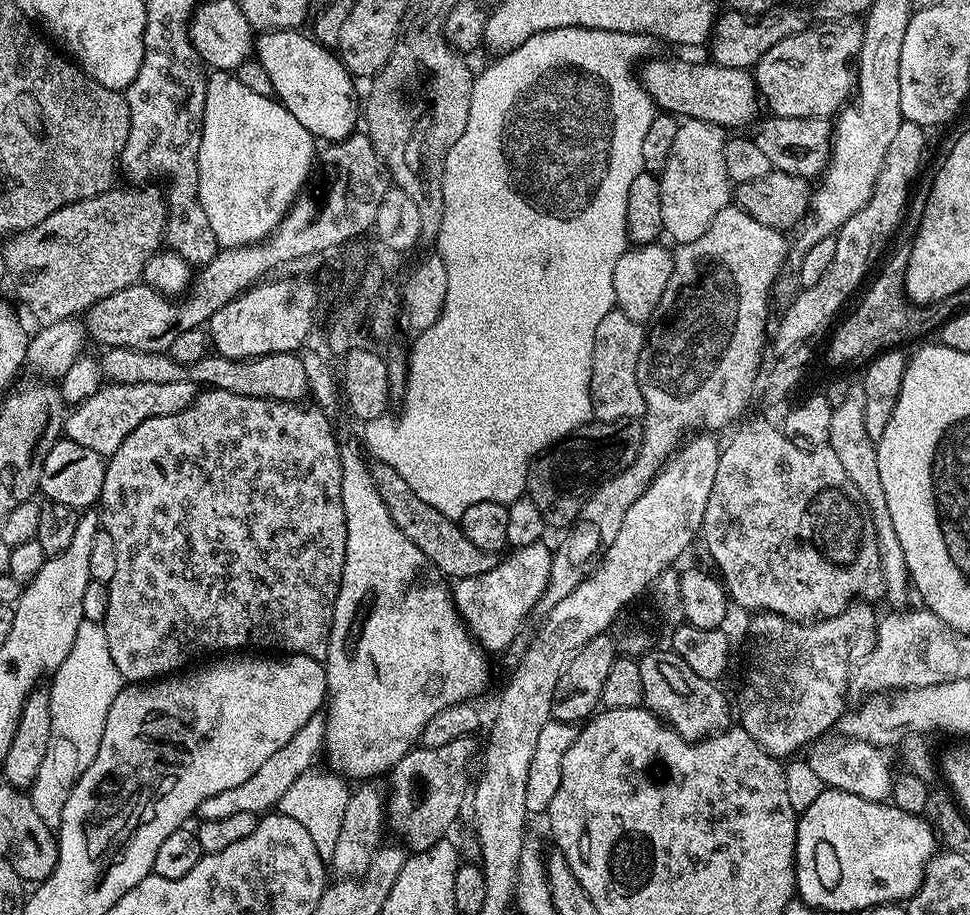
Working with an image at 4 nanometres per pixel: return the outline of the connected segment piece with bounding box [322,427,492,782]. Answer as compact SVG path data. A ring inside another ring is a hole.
M337 427L337 428L336 428L336 429L335 429L335 434L336 434L336 445L337 445L337 446L338 446L338 454L339 454L339 455L340 455L340 469L341 469L341 470L342 470L342 510L343 510L343 511L344 511L344 513L345 513L345 514L346 514L346 562L345 562L345 563L344 563L344 565L343 565L343 566L342 566L342 582L341 582L341 583L340 583L340 585L339 585L339 586L338 586L338 598L337 598L337 599L336 599L336 601L335 601L335 602L334 602L334 618L333 618L333 619L332 619L332 629L331 629L331 630L330 630L330 646L329 646L329 647L328 647L328 653L327 653L327 654L326 654L326 658L325 658L325 659L324 659L324 660L323 660L323 662L322 662L322 663L323 663L323 666L324 666L324 669L325 669L325 670L326 670L326 682L327 682L327 683L328 683L328 694L327 694L327 697L326 697L326 715L325 715L325 716L324 716L324 752L325 752L325 753L326 753L326 760L327 760L327 756L328 756L328 764L329 764L329 765L328 765L328 764L327 764L327 767L328 767L328 768L329 768L329 769L331 769L331 771L332 771L332 772L333 772L333 773L336 773L336 774L339 774L339 775L341 775L341 776L343 776L343 777L345 777L345 778L351 778L351 776L353 776L353 778L354 778L354 779L356 779L356 782L368 782L368 781L371 781L371 780L372 780L372 779L373 779L373 778L376 778L376 777L372 777L372 776L380 776L380 775L382 775L382 774L383 774L383 772L384 772L384 775L385 775L385 774L388 774L388 773L391 773L391 770L392 770L392 768L393 768L393 767L394 767L394 766L395 766L395 765L396 765L396 763L398 763L398 761L399 761L399 760L401 760L401 759L402 759L402 757L404 757L404 756L405 756L405 755L406 755L406 754L407 754L407 752L411 752L411 751L412 751L412 749L413 749L413 748L415 748L415 747L417 747L417 745L419 745L419 744L420 744L420 735L421 735L421 734L422 734L422 730L424 730L424 729L425 729L425 728L426 728L426 722L430 722L430 718L434 718L434 714L438 714L438 713L440 713L440 711L442 711L442 710L446 710L446 706L454 706L454 705L455 705L455 704L462 704L462 703L465 703L465 702L468 702L468 701L471 701L471 700L472 700L472 699L473 699L473 698L476 698L476 697L472 697L472 696L480 696L480 695L482 695L482 694L483 694L483 692L484 692L484 691L486 691L486 690L487 690L487 688L488 688L488 679L490 679L490 678L491 678L491 676L492 676L492 672L491 672L491 670L490 670L490 669L488 669L488 659L490 659L490 656L489 656L489 653L488 653L488 652L487 652L487 651L485 651L485 649L483 649L483 648L481 648L481 647L480 647L480 645L479 645L479 643L477 643L477 641L476 641L476 640L475 640L475 639L474 639L474 637L473 637L473 635L472 635L472 633L471 633L471 631L469 631L469 629L468 629L468 628L467 628L467 627L466 627L466 624L465 624L465 621L464 621L464 620L462 620L462 619L461 619L461 617L460 617L460 614L459 614L459 612L457 612L457 610L456 610L456 603L454 603L454 602L453 602L453 600L452 600L452 594L451 594L451 591L450 591L450 588L449 588L449 585L448 585L448 584L447 584L447 583L446 583L446 580L445 580L445 577L444 577L444 576L443 576L443 575L441 575L441 574L440 574L440 572L438 572L438 571L437 571L437 568L436 568L436 567L435 567L435 565L433 565L433 564L432 564L432 563L431 563L431 562L430 562L430 561L428 561L428 560L427 560L427 558L426 558L426 554L422 554L422 550L420 550L420 549L419 549L419 548L418 548L418 546L416 546L416 545L415 545L415 544L414 544L414 542L410 542L410 540L409 540L409 538L406 538L406 535L405 535L405 534L402 534L402 531L400 531L400 530L398 530L398 526L396 526L396 525L395 525L395 524L394 524L394 519L393 519L393 518L390 518L390 511L388 511L388 509L387 509L387 508L386 508L386 502L382 502L382 497L381 497L381 495L380 495L380 494L378 494L378 486L377 486L377 485L376 485L376 483L375 483L375 482L374 482L374 478L373 478L373 477L372 477L372 470L371 470L371 467L370 467L370 464L369 464L369 461L367 461L367 462L366 462L366 461L364 461L364 448L363 448L363 446L362 446L362 445L360 445L360 440L361 440L361 437L360 437L360 436L359 436L359 435L358 435L358 432L357 432L357 436L358 436L358 437L356 437L356 432L355 432L355 430L354 430L354 429L352 429L352 428L340 428L340 427Z

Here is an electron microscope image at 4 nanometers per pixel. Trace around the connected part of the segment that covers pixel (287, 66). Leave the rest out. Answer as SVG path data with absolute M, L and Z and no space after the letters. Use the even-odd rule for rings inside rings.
M291 28L277 32L261 31L255 37L255 59L266 69L266 74L270 74L275 97L286 110L290 110L290 114L294 114L294 118L298 118L298 122L302 122L302 126L306 126L311 136L319 139L321 136L324 142L344 140L358 128L358 100L356 104L356 88L352 85L354 77L344 68L344 63L331 47L319 44L311 35L304 34L303 31Z

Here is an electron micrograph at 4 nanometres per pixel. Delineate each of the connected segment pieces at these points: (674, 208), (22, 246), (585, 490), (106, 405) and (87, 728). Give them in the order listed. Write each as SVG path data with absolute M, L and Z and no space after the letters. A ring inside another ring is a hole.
M685 119L670 149L670 162L659 173L662 194L663 235L676 240L677 245L694 242L710 230L710 222L734 196L734 188L726 174L725 129L706 121Z
M148 182L143 186L128 186L132 188L126 189L125 192L120 189L120 186L113 187L110 192L103 192L89 200L79 200L73 204L68 204L64 208L59 208L57 212L50 214L50 218L46 218L38 226L34 226L25 232L9 235L5 239L8 241L5 242L4 248L2 248L2 254L6 258L6 270L13 281L16 279L16 292L20 295L21 302L32 311L33 318L38 322L37 325L43 326L79 317L81 314L87 313L88 309L93 308L97 300L106 298L123 288L128 288L131 284L141 283L146 262L154 252L161 251L164 228L168 224L168 201L165 189L163 187L155 188L154 185L155 183Z
M639 419L589 422L540 453L528 466L526 495L542 510L545 525L561 530L571 526L594 490L638 458L643 433L644 425Z
M179 380L178 382L138 382L137 384L117 384L108 382L90 398L86 398L81 404L75 405L66 416L66 436L67 439L78 442L80 446L87 446L102 457L109 457L116 453L118 446L126 442L128 435L146 418L158 418L166 414L178 414L178 410L186 410L198 395L198 385L189 380Z
M82 621L78 634L74 634L74 646L70 646L70 654L66 654L66 662L56 668L51 680L54 711L50 750L46 750L46 762L42 762L38 778L34 778L30 795L34 810L42 814L49 826L56 826L60 823L62 806L66 806L66 798L70 798L70 790L74 790L78 778L82 778L90 762L94 762L94 754L98 754L98 746L106 730L106 714L110 714L110 705L122 687L118 666L114 666L114 657L106 642L103 623Z

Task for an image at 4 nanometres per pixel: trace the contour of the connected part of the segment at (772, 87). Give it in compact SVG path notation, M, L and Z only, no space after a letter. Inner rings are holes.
M859 19L823 21L804 27L798 34L782 38L782 42L770 46L754 65L756 88L763 103L768 103L767 111L786 118L835 117L856 91L856 62L860 58L863 37L864 25Z

